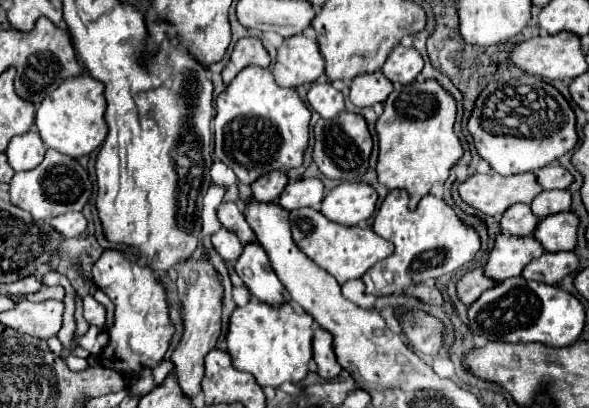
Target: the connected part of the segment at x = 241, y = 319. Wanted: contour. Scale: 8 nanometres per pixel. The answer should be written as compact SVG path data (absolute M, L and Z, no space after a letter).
M249 300L247 306L235 308L231 314L227 352L237 370L251 372L259 386L279 388L283 382L301 382L311 364L313 316L290 302L269 306L259 300Z

